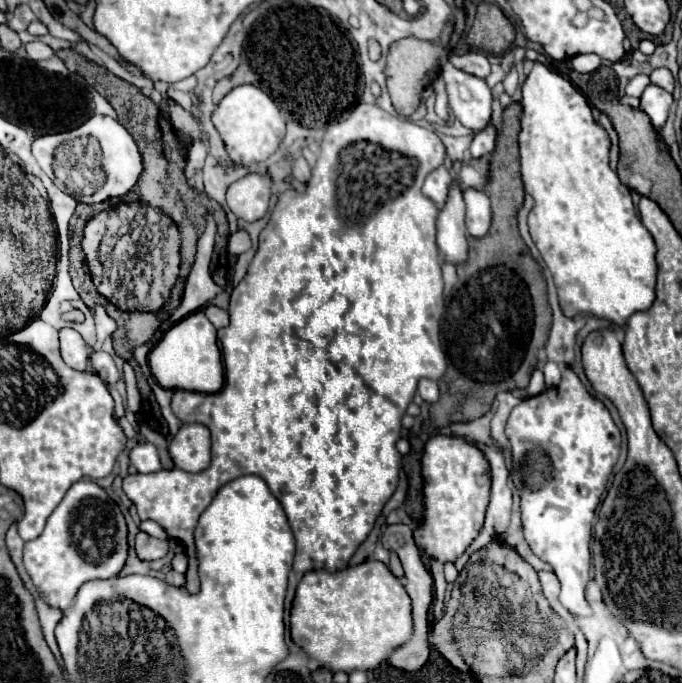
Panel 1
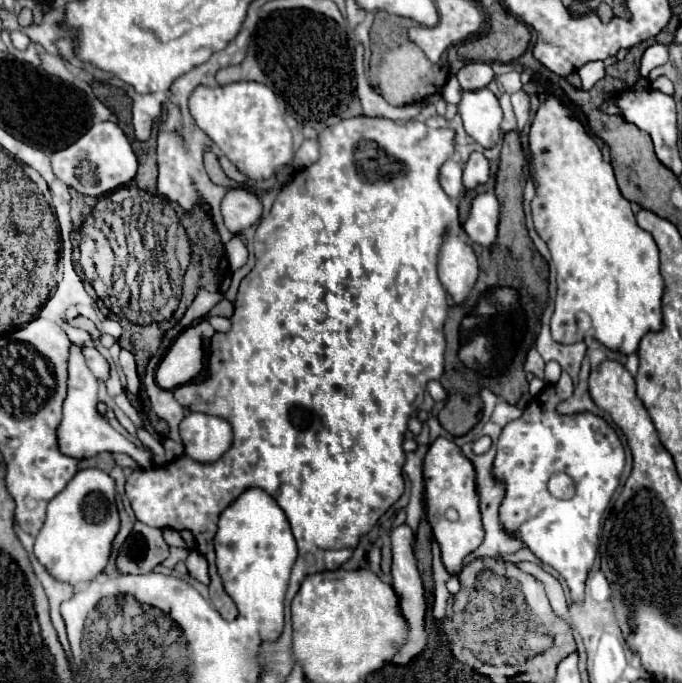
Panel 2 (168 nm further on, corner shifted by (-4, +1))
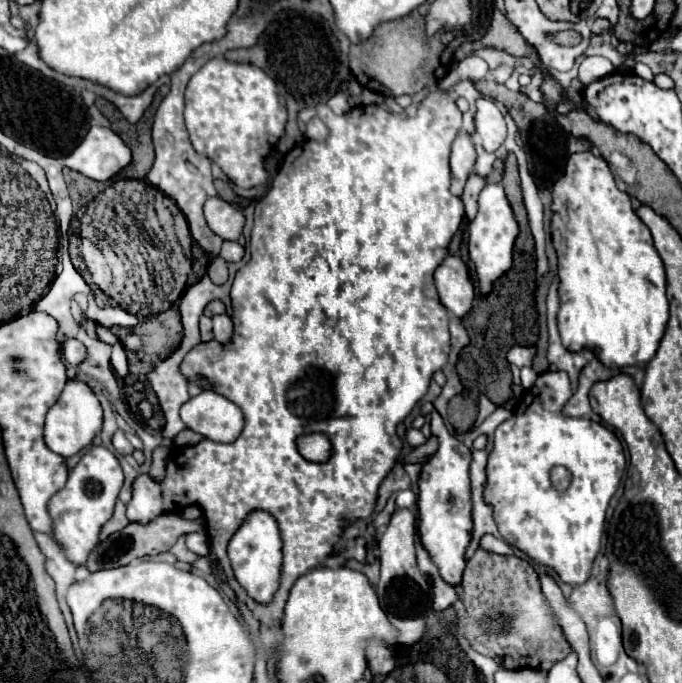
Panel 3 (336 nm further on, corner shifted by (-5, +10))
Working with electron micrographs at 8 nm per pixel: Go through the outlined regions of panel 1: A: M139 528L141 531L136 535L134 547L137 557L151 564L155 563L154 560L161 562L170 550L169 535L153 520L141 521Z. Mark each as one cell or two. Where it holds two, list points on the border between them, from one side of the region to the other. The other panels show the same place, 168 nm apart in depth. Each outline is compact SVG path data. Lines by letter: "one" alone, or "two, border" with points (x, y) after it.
A: two, border (141, 531), (154, 537), (167, 541)

